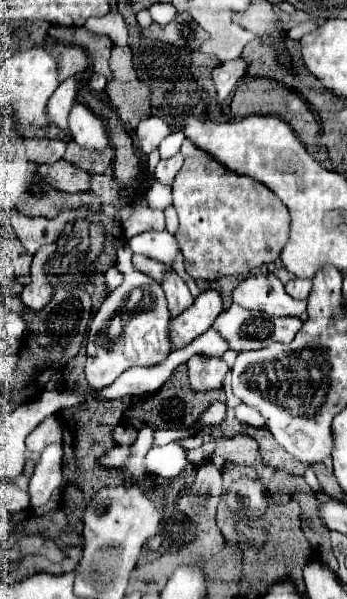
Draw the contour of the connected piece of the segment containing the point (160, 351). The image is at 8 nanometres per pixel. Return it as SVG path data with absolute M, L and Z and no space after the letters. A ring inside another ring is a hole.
M127 241L117 247L117 257L117 269L123 275L123 283L103 301L99 311L93 315L87 333L85 379L91 385L91 389L103 389L111 385L129 367L157 365L171 353L167 333L171 315L167 309L165 293L155 281L161 281L165 265L145 255L133 255L131 265L131 249ZM135 269L141 273L137 273Z

